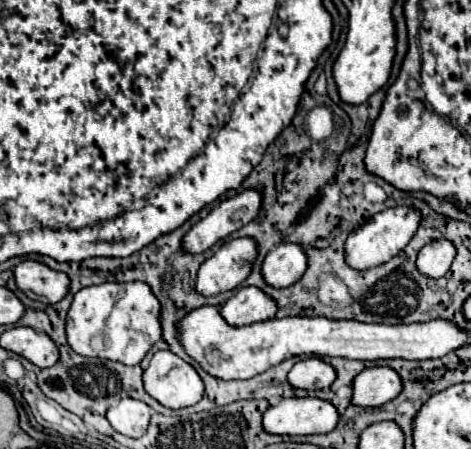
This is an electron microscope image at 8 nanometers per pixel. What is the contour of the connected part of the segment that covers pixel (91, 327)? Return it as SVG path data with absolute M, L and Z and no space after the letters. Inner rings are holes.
M105 282L75 292L67 312L67 342L81 356L105 358L123 364L139 364L149 348L161 338L159 300L145 282Z

